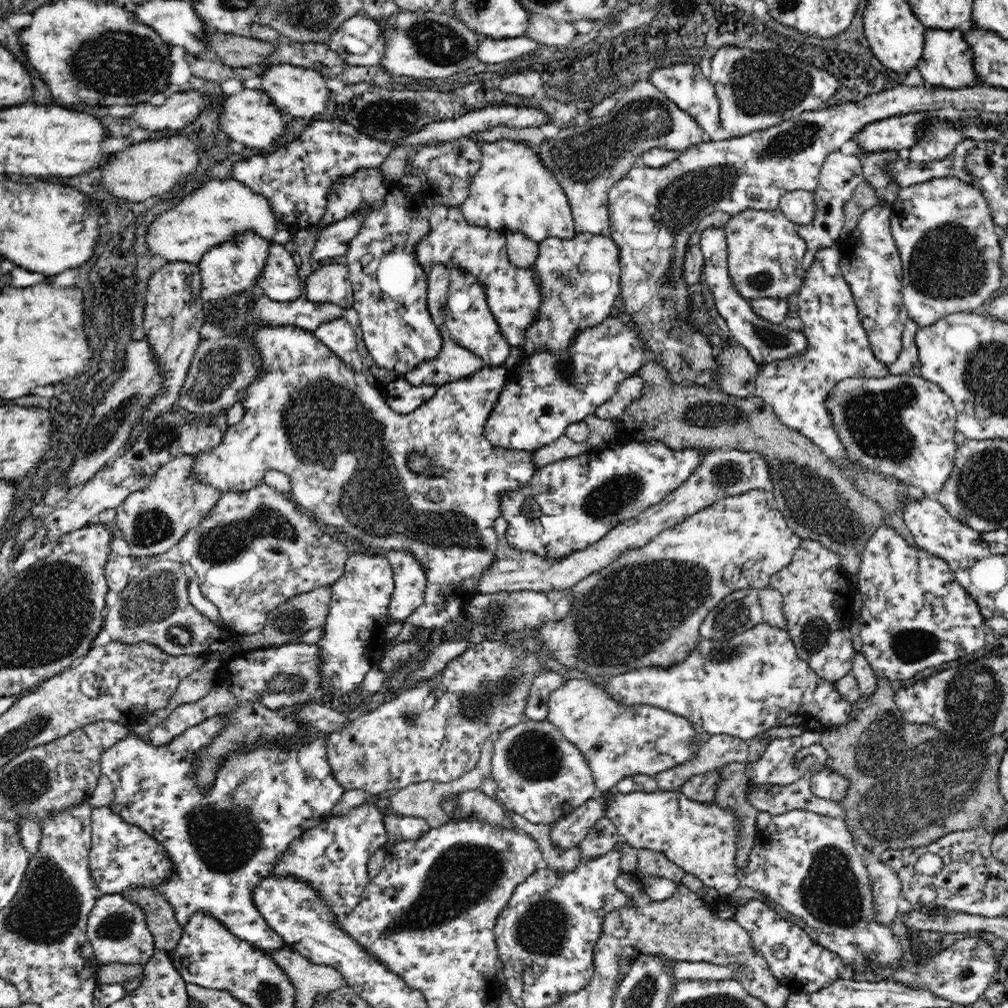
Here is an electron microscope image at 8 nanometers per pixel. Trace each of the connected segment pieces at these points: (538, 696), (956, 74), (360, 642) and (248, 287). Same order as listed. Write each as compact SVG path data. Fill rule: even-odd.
M551 670L540 671L530 685L529 698L526 701L526 719L543 721L547 719L549 694L564 686L566 680Z
M927 29L925 45L917 69L928 85L959 89L982 85L973 67L973 52L960 29Z
M353 552L348 556L342 576L332 584L332 596L330 608L326 616L326 624L322 627L324 637L316 644L320 647L322 664L322 687L326 693L341 697L348 692L357 691L359 684L364 680L368 671L376 666L381 658L381 653L386 640L386 626L390 623L388 616L388 604L394 592L394 571L387 558L376 554Z
M244 231L232 237L230 241L210 247L202 255L200 262L197 262L201 276L201 297L204 302L217 307L222 299L240 291L254 291L256 297L259 297L261 291L257 286L257 278L268 261L269 243L256 231Z

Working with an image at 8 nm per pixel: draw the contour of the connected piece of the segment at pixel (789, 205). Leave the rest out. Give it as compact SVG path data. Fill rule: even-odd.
M807 190L785 192L778 202L778 208L797 225L810 224L815 215L814 199L814 193Z

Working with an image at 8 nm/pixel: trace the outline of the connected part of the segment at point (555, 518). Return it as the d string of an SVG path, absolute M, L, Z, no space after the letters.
M662 441L631 442L614 449L608 446L592 448L592 450L574 456L574 460L560 459L544 465L535 471L530 482L514 492L502 492L500 496L501 517L506 519L506 540L510 546L520 552L533 552L536 556L554 560L564 558L572 552L588 548L602 540L611 528L622 520L630 520L640 516L646 508L658 504L689 480L694 468L704 460L704 454L710 449L685 448L674 450Z

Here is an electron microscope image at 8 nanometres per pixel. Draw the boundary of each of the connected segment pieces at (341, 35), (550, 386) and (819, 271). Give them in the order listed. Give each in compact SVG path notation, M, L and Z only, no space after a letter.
M354 15L332 33L327 45L349 65L369 70L381 64L385 41L377 20Z
M615 312L594 328L582 328L566 353L527 353L526 367L509 374L506 387L494 404L483 435L496 448L534 451L567 434L570 424L583 422L616 394L626 378L637 375L647 353L636 330Z
M839 245L830 248L821 248L816 251L814 260L805 271L805 277L798 292L797 313L803 322L803 331L806 335L807 350L797 356L776 360L774 363L764 364L758 371L755 382L755 396L762 398L768 403L778 419L787 428L798 431L806 435L810 441L822 449L822 452L836 464L851 465L847 456L847 450L842 446L837 432L834 430L832 415L826 409L826 399L834 386L840 380L850 378L883 378L890 371L888 366L879 362L871 350L866 329L862 327L861 317L858 316L858 307L854 302L854 295L850 290L850 285L844 280L839 263L841 262L841 251Z

